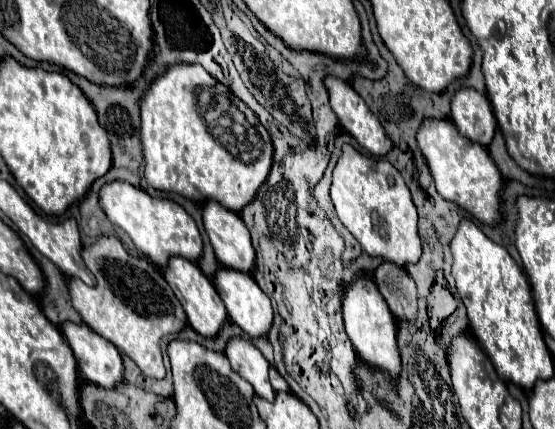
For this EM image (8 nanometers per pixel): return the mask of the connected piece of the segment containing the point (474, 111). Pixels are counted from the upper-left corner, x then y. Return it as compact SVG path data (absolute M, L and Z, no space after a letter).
M470 87L458 89L452 97L450 119L464 137L470 137L470 141L478 141L482 147L490 145L496 131L496 117L486 95Z

